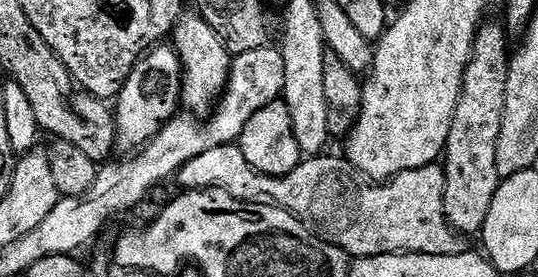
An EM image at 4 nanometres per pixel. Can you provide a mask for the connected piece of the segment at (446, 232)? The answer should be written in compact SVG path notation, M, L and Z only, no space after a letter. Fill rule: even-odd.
M237 146L217 147L208 149L200 157L192 157L192 161L185 163L176 176L176 183L179 183L186 191L209 191L211 187L215 187L231 195L233 199L243 201L257 200L254 198L259 195L262 201L269 200L271 204L294 212L303 223L312 228L315 236L322 243L330 243L334 247L340 248L355 260L367 259L373 255L396 255L399 253L460 255L467 250L467 240L451 227L442 208L444 171L438 163L429 163L420 169L405 171L395 179L383 182L381 185L366 185L370 187L362 188L357 183L359 180L349 170L341 171L341 167L344 167L341 158L338 158L339 160L326 158L307 158L298 164L298 168L291 175L271 177L260 175L254 171L252 165L248 165L248 161L244 161L244 153Z

